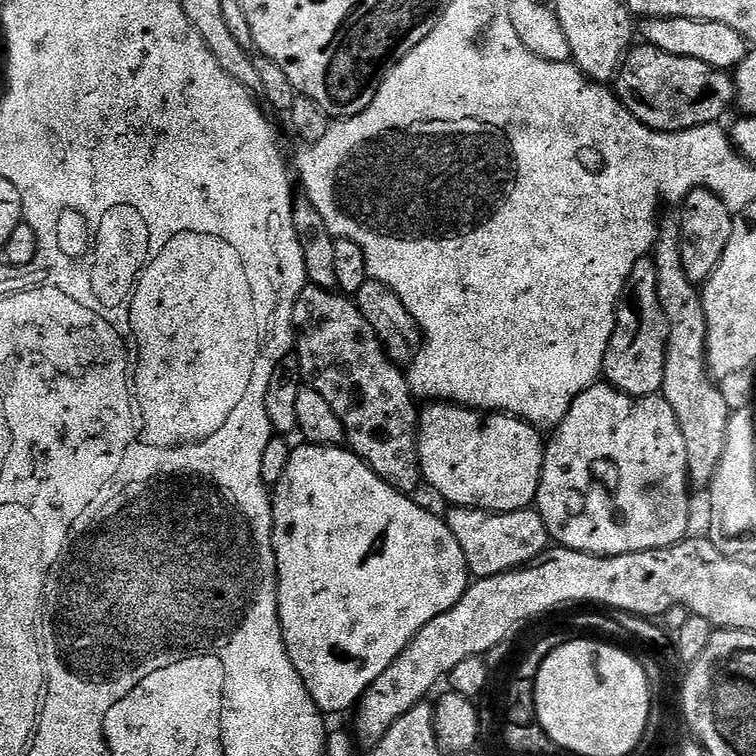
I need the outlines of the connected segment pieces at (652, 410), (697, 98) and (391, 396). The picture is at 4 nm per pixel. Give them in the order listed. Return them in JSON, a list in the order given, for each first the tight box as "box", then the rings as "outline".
[{"box":[534,382,690,556],"outline":[[[597,382],[582,394],[578,394],[578,398],[574,398],[570,410],[566,410],[562,422],[551,429],[550,435],[552,437],[547,437],[546,440],[542,478],[538,486],[534,508],[540,513],[549,537],[559,547],[594,554],[595,556],[617,556],[618,554],[630,554],[631,552],[674,546],[689,535],[688,488],[690,489],[690,481],[688,478],[688,459],[686,458],[686,438],[682,438],[678,418],[670,406],[670,402],[666,402],[663,395],[627,396],[625,392],[620,392],[607,382]]]},{"box":[614,43,736,132],"outline":[[[646,43],[633,47],[625,56],[620,64],[620,71],[616,74],[614,91],[622,106],[626,106],[626,110],[630,110],[630,114],[638,118],[638,122],[655,132],[681,132],[703,124],[715,124],[723,121],[728,107],[736,104],[736,81],[725,69],[698,62],[698,58],[678,58]]]},{"box":[290,286,422,494],"outline":[[[306,286],[296,293],[290,324],[291,327],[296,327],[294,355],[300,359],[303,383],[318,390],[318,394],[322,394],[322,398],[330,402],[334,414],[338,414],[344,427],[347,447],[358,459],[366,462],[366,466],[370,466],[370,470],[374,470],[374,474],[378,474],[382,482],[394,486],[394,490],[399,492],[416,494],[422,488],[416,441],[417,401],[413,397],[412,387],[408,385],[405,369],[384,353],[384,343],[378,338],[378,334],[374,334],[374,326],[366,322],[362,310],[358,310],[355,299],[336,290]]]}]

